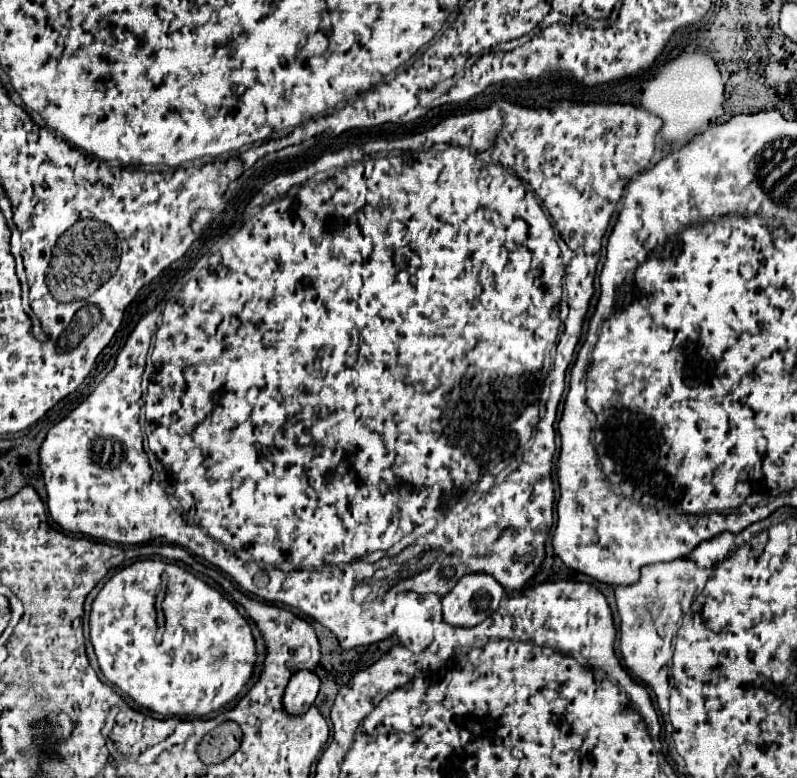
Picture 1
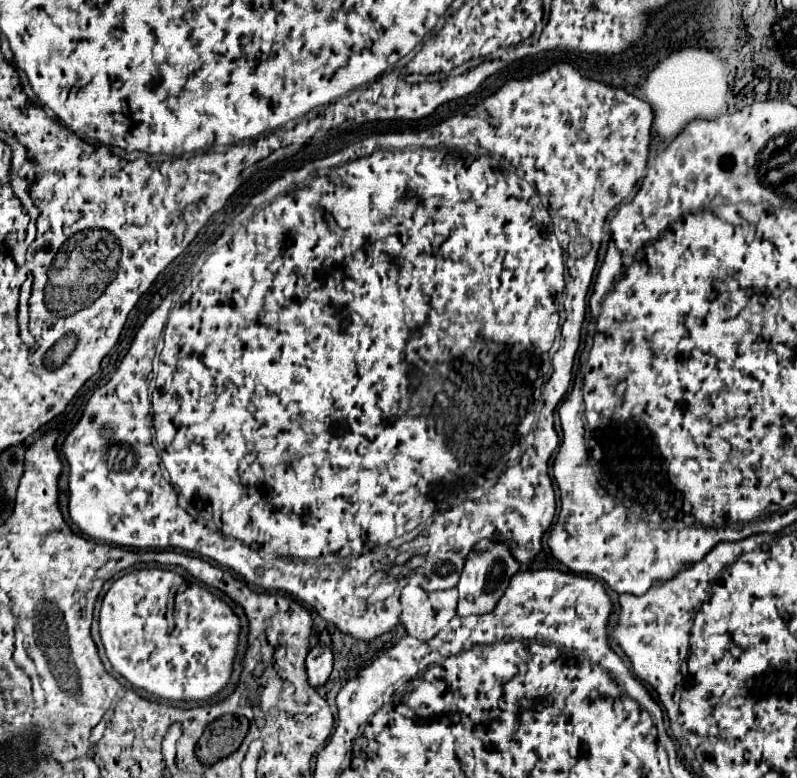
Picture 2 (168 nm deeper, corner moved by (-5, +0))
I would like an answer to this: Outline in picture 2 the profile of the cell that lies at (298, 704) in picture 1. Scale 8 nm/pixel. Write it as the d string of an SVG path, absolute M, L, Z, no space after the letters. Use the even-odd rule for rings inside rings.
M316 645L310 649L306 657L306 669L308 669L308 679L312 687L320 687L326 683L326 679L332 673L334 665L334 655L332 649L326 645Z

